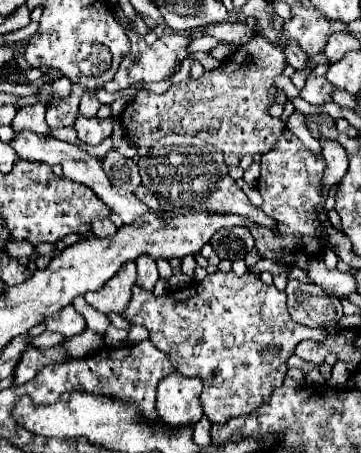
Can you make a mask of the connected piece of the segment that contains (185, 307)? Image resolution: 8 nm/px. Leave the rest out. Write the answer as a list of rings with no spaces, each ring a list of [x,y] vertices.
[[[216,271],[200,283],[192,283],[184,289],[168,291],[168,295],[154,297],[154,293],[140,287],[132,289],[132,301],[122,313],[132,325],[142,325],[150,331],[150,341],[164,351],[172,365],[188,377],[200,377],[204,381],[202,407],[212,423],[226,423],[230,417],[252,413],[260,403],[264,403],[270,391],[282,385],[286,373],[286,361],[294,353],[294,347],[304,341],[324,341],[328,331],[322,327],[308,327],[292,321],[286,307],[286,293],[278,291],[274,285],[266,285],[254,273],[244,273],[238,277],[234,271]]]

